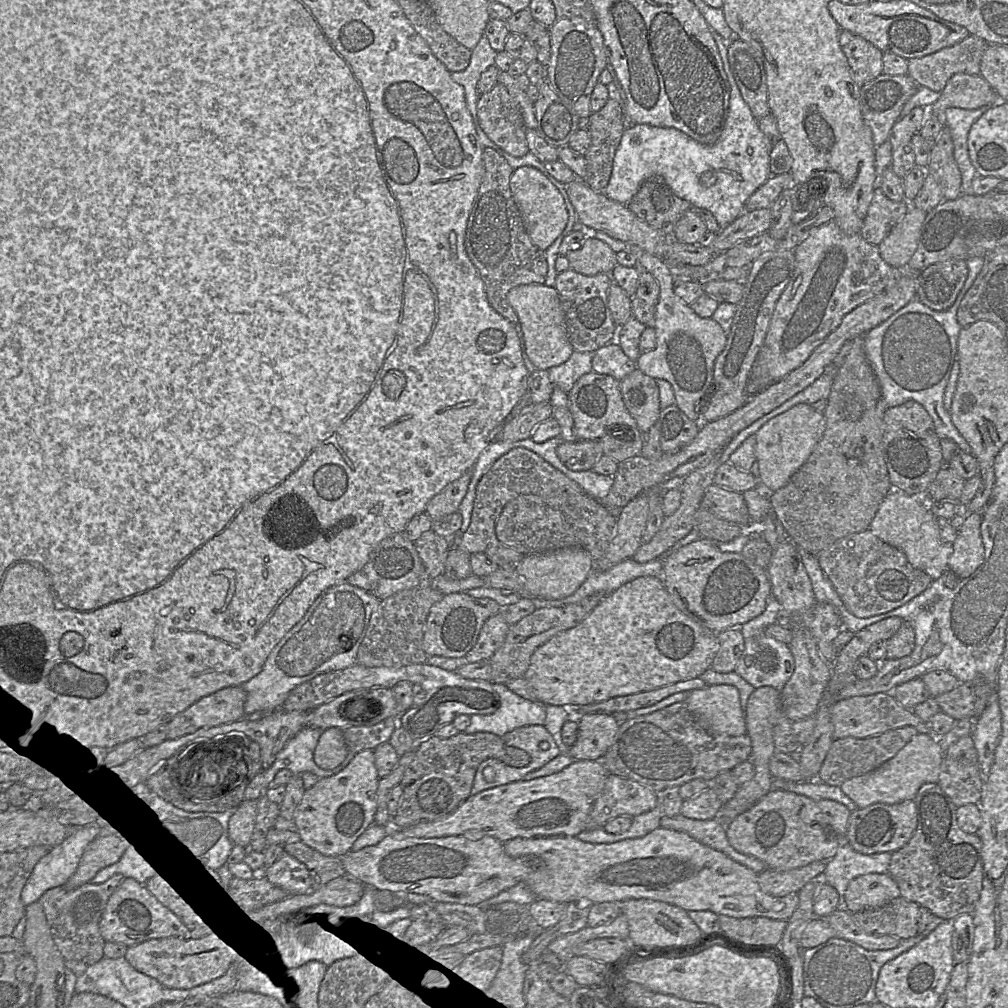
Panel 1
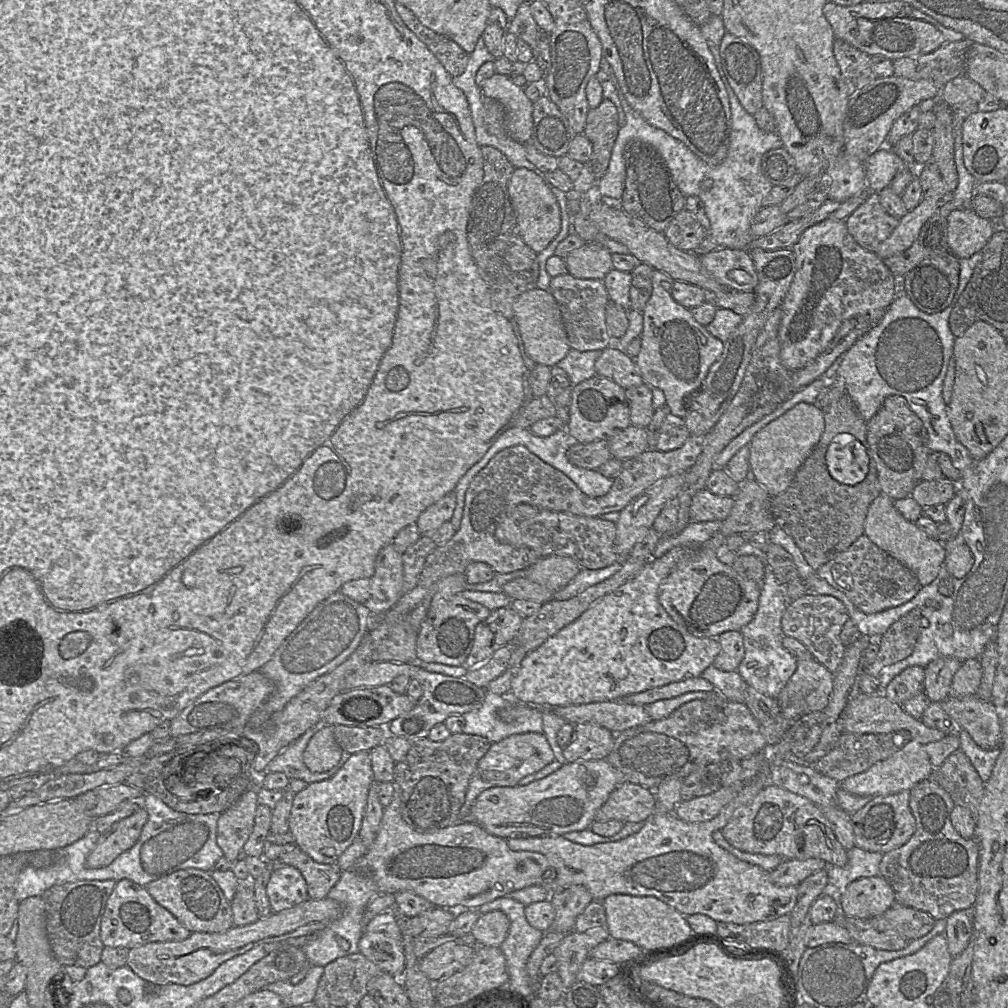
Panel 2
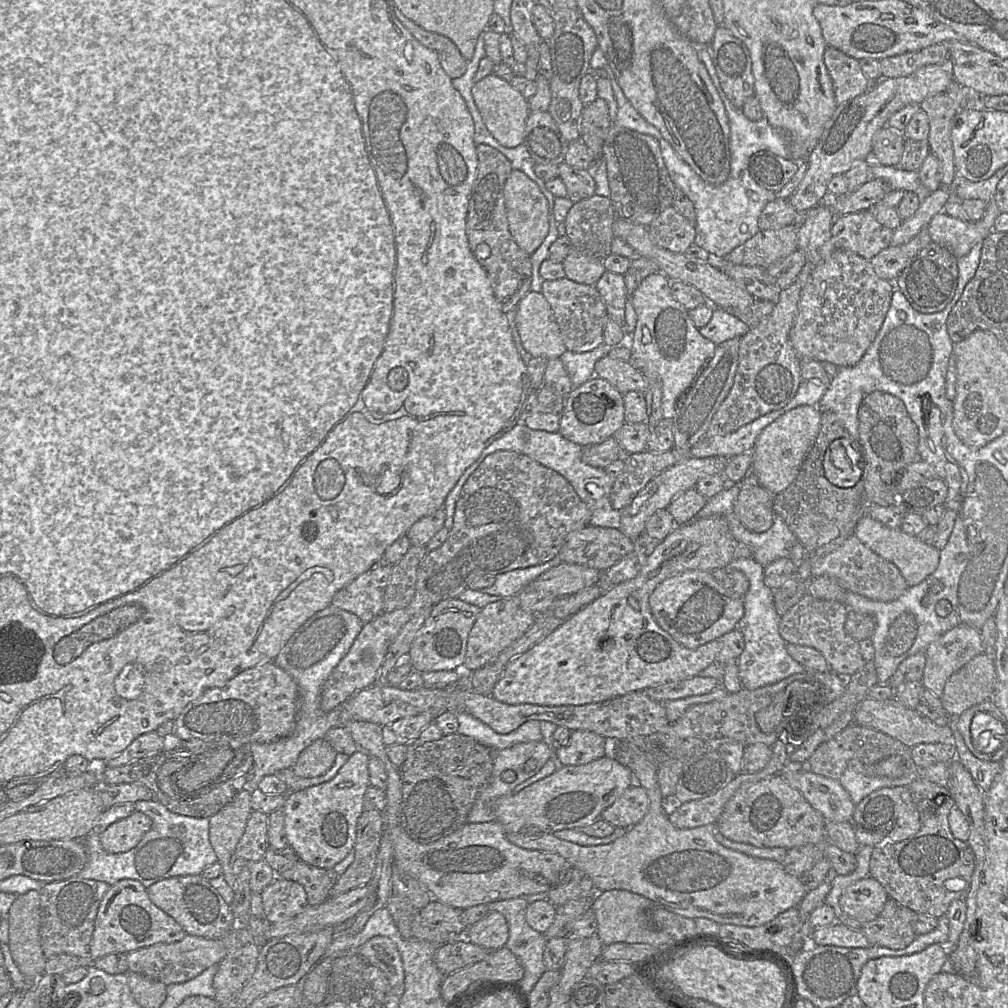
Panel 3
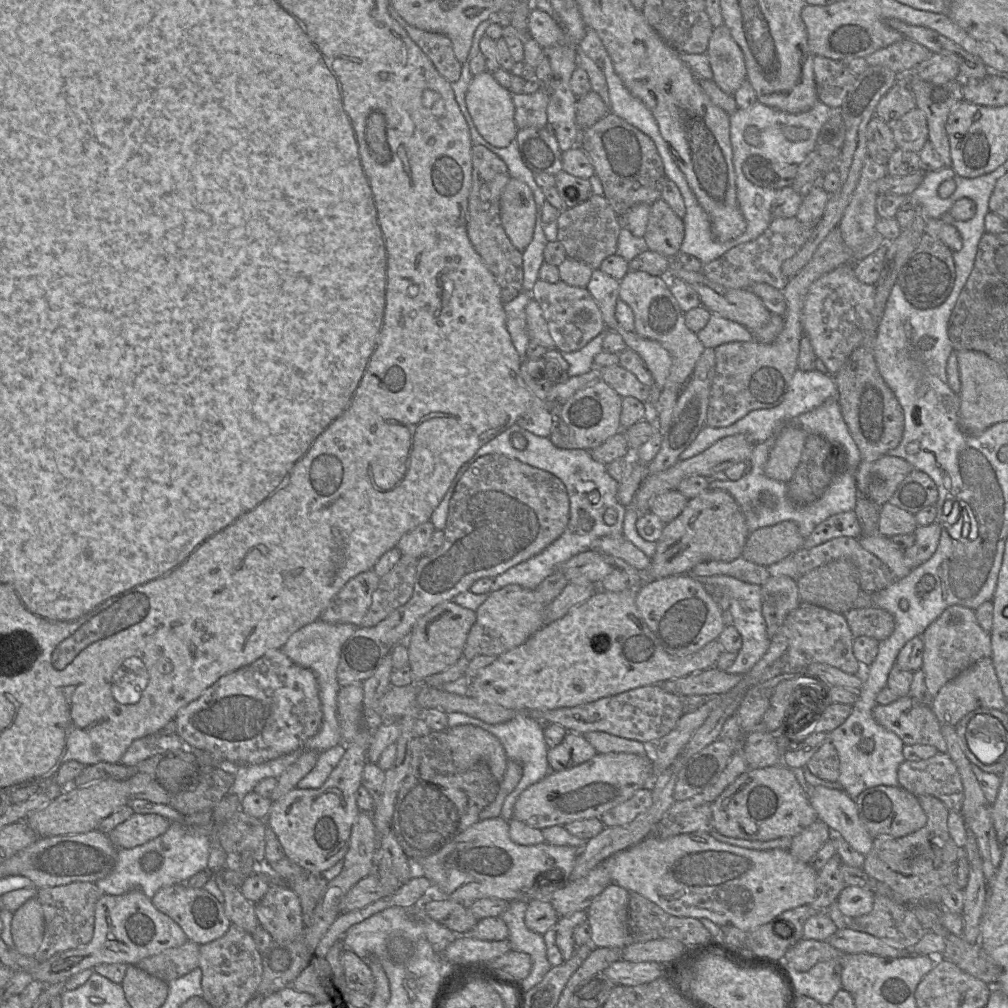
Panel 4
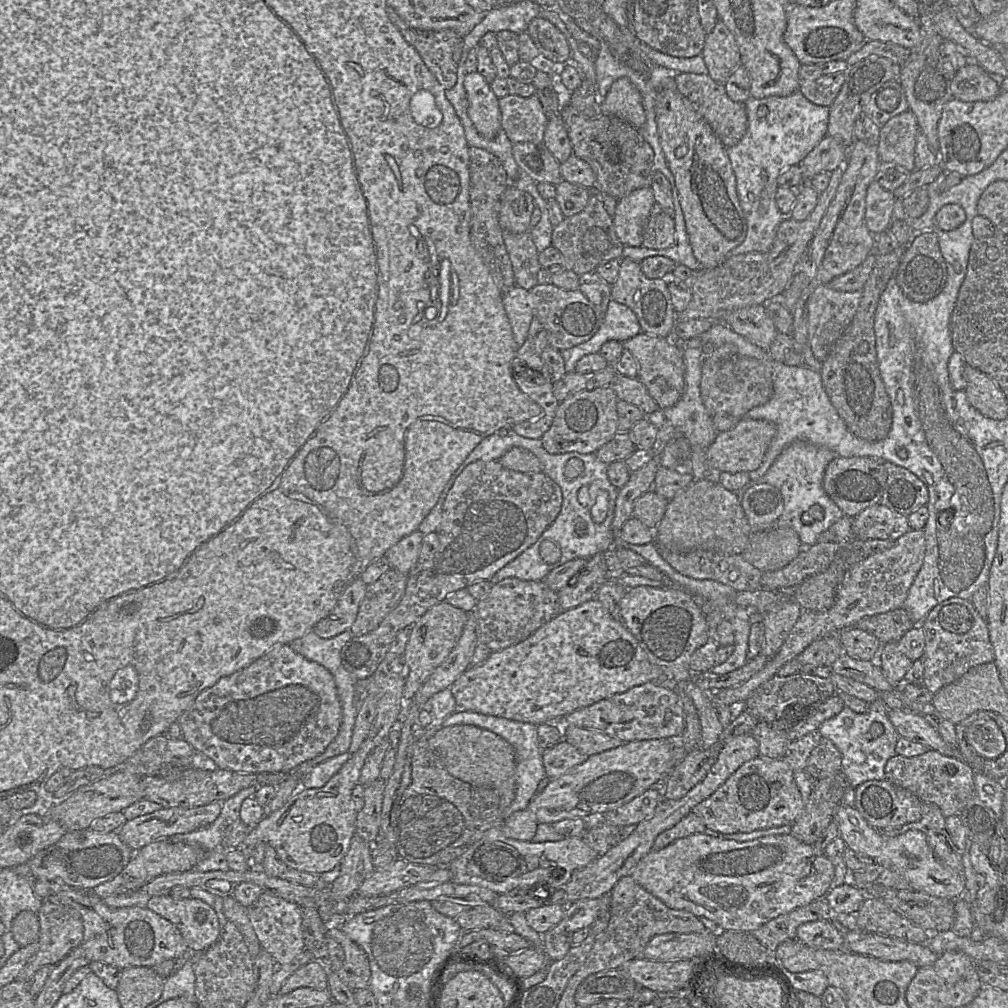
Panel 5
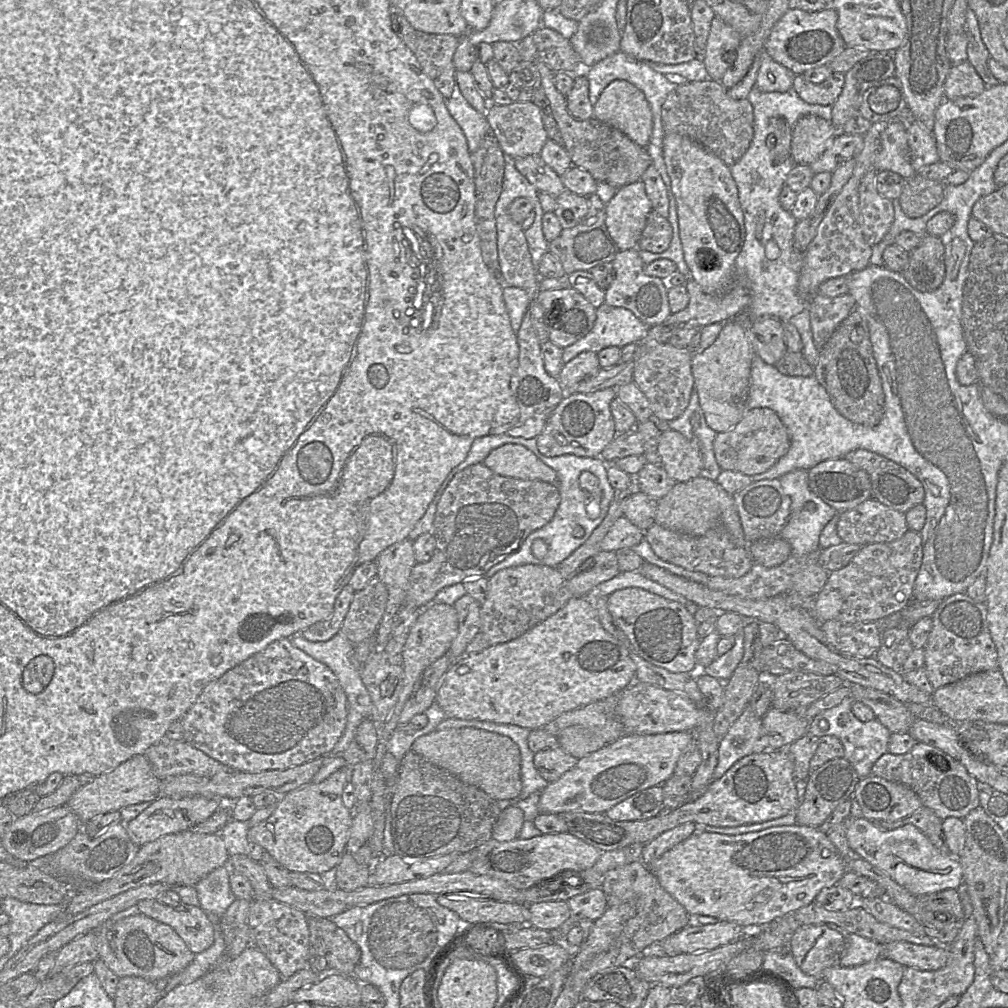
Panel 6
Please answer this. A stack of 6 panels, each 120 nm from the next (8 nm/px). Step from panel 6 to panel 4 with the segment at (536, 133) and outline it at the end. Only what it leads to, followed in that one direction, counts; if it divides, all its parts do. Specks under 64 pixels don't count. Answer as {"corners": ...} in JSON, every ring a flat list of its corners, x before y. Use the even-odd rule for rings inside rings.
{"corners":[[537,90,532,94,514,94,514,121,518,129,544,128,547,126,547,106,550,93]]}

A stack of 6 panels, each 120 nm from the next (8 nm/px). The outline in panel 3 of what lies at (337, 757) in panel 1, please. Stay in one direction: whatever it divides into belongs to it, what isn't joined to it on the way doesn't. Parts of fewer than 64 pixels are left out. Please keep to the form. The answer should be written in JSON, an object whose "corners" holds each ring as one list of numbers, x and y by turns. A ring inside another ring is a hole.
{"corners":[[319,738,302,750,291,768,299,777,319,776,333,765,336,754,325,738]]}

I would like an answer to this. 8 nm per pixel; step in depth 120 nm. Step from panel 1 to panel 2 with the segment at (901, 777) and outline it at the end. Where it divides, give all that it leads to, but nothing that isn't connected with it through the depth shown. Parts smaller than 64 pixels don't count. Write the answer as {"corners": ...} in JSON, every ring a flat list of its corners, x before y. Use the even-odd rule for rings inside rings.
{"corners":[[914,740,907,743,890,758,874,764,867,771,847,778,841,783,841,788,857,796,886,796,898,792,910,791,920,781,930,778,936,770,922,745]]}

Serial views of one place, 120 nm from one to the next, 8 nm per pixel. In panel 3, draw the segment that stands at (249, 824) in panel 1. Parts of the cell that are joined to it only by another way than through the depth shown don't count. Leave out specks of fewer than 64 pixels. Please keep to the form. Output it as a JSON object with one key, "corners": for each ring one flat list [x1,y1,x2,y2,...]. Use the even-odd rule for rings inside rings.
{"corners":[[243,789,227,805,209,817,209,841,221,864,222,876,230,888,237,876,232,872,231,858,252,813,252,789]]}

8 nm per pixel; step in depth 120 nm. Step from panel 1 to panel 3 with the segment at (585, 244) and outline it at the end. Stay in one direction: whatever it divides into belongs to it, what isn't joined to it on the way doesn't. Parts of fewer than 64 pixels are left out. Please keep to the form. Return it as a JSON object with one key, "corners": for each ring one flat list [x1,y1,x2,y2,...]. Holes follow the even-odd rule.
{"corners":[[572,249,562,262,565,277,582,284,595,285,606,271,603,260]]}

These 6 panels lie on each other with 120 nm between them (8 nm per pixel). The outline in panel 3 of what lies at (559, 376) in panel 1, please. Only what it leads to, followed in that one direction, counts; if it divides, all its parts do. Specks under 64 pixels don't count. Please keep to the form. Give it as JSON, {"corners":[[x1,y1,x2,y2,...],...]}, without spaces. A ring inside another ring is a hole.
{"corners":[[605,343,586,352,566,350,559,356,574,387,581,385,595,375,596,362,611,349]]}

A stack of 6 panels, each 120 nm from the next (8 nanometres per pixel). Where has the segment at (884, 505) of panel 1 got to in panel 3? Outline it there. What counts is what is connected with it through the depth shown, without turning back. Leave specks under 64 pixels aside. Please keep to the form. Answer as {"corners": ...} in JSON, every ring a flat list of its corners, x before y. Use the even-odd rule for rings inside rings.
{"corners":[[867,514,859,519,854,535,874,553,893,563,899,569,909,587,922,582,938,566,940,551,934,545,925,544,917,536,908,535,900,528,887,527]]}

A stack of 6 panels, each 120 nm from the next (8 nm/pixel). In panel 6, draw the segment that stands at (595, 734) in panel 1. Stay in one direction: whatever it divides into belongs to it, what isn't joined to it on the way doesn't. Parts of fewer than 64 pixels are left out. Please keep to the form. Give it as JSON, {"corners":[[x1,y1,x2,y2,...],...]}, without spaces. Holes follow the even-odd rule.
{"corners":[[557,745,535,753,533,762,541,777,551,783,573,768,578,760]]}

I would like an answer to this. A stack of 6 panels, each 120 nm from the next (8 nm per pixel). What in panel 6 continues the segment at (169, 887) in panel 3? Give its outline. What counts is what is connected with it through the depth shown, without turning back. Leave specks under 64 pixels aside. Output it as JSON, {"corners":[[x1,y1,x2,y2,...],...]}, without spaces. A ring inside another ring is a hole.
{"corners":[[144,899,137,903,140,913,169,925,196,955,214,943,214,924,200,907,180,902,177,906]]}

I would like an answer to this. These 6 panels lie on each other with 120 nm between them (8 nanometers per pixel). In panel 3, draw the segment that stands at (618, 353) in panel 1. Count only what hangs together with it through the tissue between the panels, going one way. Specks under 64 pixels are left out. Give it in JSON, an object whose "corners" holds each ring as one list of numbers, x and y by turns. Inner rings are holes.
{"corners":[[608,354,596,362,595,375,609,381,623,395,628,391,648,391,648,381,631,361,612,358]]}

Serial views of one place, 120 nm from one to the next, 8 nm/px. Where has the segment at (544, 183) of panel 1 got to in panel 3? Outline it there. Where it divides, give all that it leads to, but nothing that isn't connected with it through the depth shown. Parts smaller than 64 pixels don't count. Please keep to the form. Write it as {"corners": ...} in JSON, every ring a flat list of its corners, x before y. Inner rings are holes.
{"corners":[[514,169,504,184,504,200,509,231,519,247,531,255,542,244,549,232,548,201,535,182,524,172]]}

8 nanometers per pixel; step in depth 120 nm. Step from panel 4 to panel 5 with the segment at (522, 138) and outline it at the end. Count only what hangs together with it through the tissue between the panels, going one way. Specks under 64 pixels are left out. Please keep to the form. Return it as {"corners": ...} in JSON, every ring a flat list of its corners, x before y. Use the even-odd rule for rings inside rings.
{"corners":[[531,142,513,144,512,154,521,173,536,183,557,185,561,180,560,164,546,146]]}

